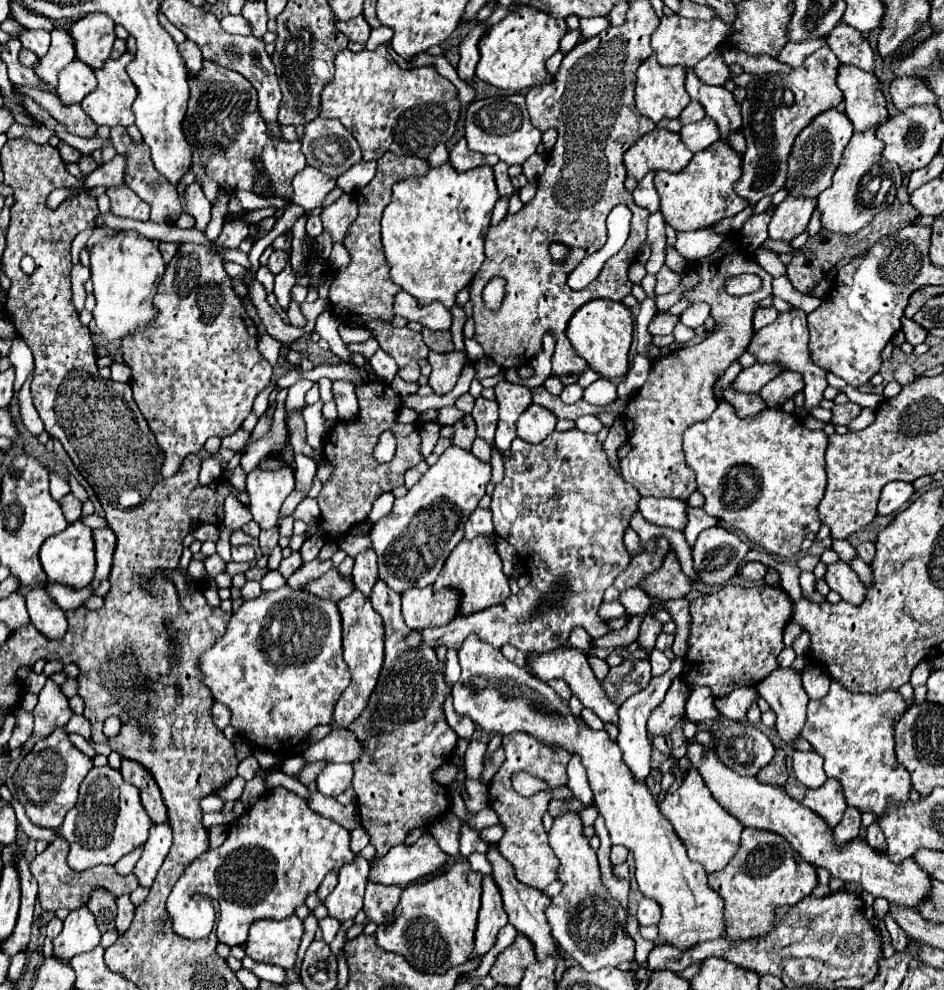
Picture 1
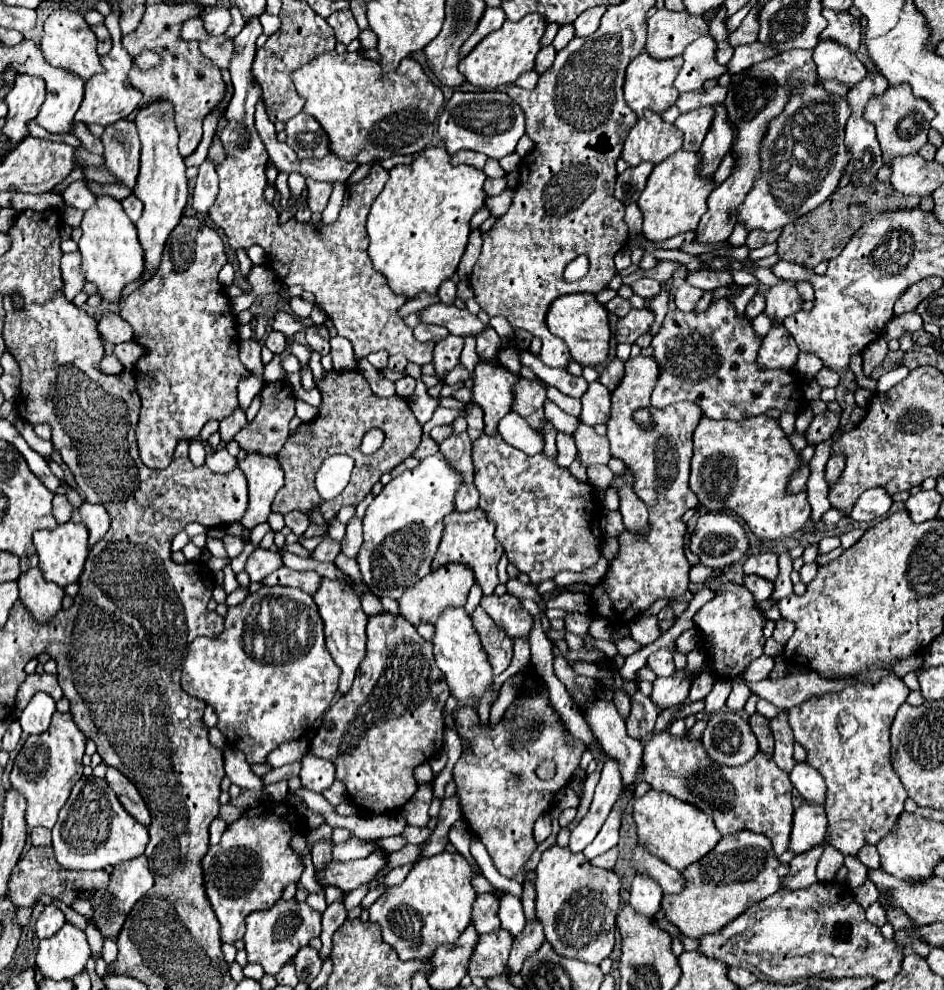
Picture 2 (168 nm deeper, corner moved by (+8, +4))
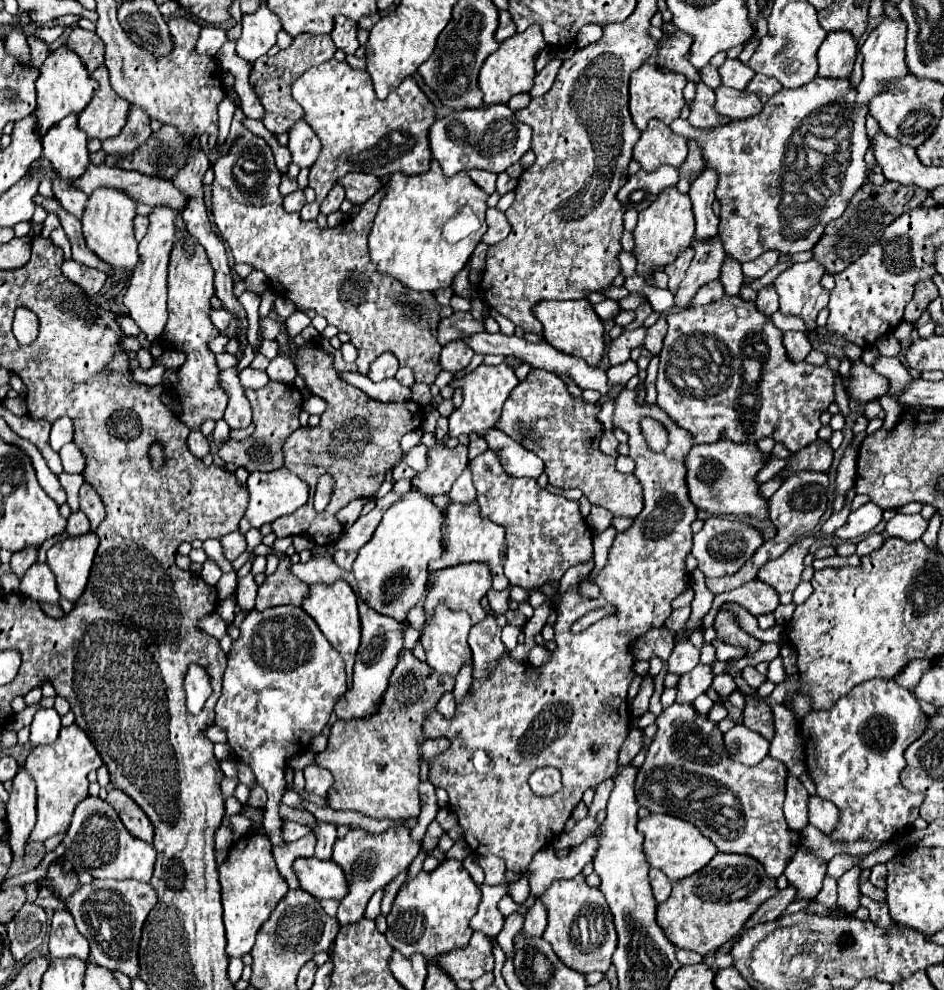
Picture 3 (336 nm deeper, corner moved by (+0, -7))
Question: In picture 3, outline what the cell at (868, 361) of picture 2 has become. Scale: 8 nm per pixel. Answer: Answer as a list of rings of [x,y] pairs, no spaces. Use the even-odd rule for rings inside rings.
[[[884,396],[879,400],[882,408],[886,412],[883,427],[887,430],[893,429],[901,419],[903,408],[892,396]]]

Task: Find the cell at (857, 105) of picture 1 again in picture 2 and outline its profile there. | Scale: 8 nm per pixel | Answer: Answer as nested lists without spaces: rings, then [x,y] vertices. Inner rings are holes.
[[[820,41],[814,49],[814,61],[822,81],[838,81],[852,89],[856,83],[866,79],[866,67],[846,47],[834,41]]]

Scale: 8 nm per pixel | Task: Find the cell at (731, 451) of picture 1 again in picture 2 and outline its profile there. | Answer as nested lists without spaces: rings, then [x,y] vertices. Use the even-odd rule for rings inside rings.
[[[756,415],[752,419],[744,421],[728,421],[728,419],[710,419],[702,417],[698,427],[694,429],[694,455],[692,455],[692,475],[690,475],[690,489],[700,499],[700,505],[706,507],[712,513],[732,513],[734,517],[740,517],[750,531],[758,539],[782,539],[790,537],[798,529],[804,527],[804,523],[810,519],[812,507],[808,503],[806,491],[788,493],[788,483],[794,473],[798,473],[802,459],[800,453],[792,447],[788,441],[788,435],[782,431],[778,419]]]

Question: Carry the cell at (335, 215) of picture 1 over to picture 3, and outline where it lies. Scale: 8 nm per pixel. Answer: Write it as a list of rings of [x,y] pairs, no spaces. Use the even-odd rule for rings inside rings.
[[[336,184],[336,186],[330,190],[330,194],[326,196],[326,200],[322,202],[320,212],[322,212],[324,216],[328,216],[330,212],[336,212],[342,202],[344,202],[344,188],[342,188],[340,184]]]

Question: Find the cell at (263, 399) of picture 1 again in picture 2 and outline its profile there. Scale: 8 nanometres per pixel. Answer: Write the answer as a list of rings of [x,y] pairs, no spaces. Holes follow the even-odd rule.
[[[250,339],[250,341],[240,341],[240,361],[256,375],[262,377],[264,373],[264,363],[260,357],[260,343]]]

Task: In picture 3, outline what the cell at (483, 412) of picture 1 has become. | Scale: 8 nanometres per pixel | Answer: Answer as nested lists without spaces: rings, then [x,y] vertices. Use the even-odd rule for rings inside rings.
[[[470,434],[470,444],[468,444],[468,460],[474,460],[482,452],[486,452],[486,440],[482,440],[478,434]]]

